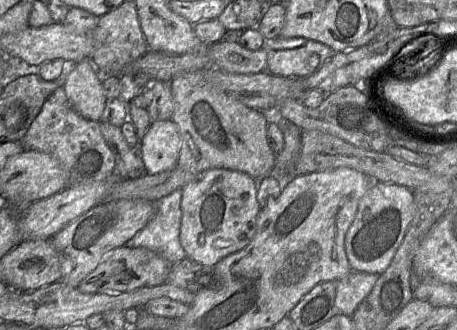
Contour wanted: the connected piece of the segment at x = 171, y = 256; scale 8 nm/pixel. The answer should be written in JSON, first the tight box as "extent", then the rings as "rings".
{"extent":[126,189,187,265],"rings":[[[177,189],[155,203],[155,215],[137,232],[126,246],[147,248],[175,265],[187,257],[180,242],[183,190]]]}

